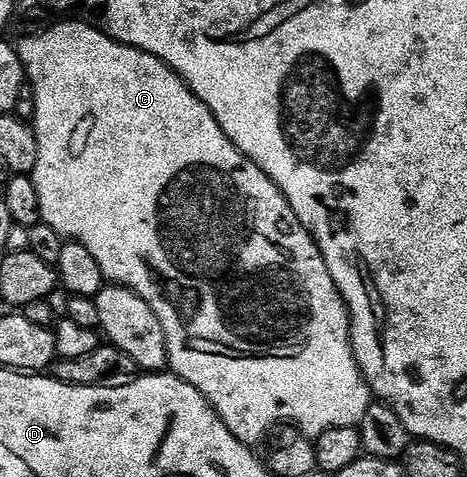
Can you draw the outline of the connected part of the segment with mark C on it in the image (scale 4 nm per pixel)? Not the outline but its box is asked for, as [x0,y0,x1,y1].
[16,18,372,445]

